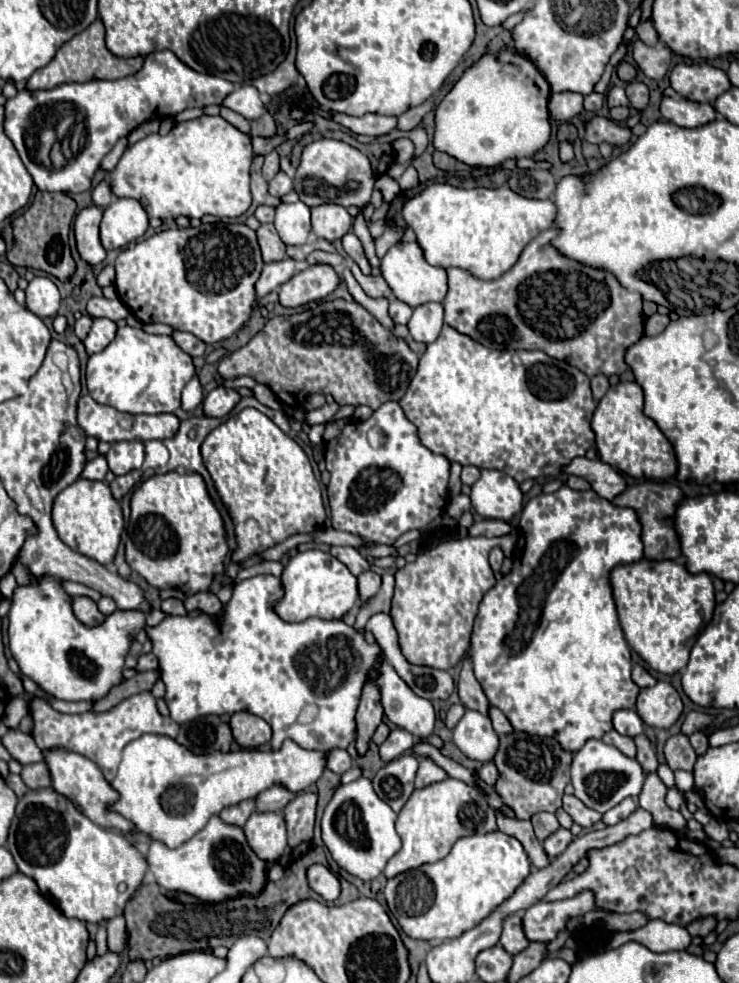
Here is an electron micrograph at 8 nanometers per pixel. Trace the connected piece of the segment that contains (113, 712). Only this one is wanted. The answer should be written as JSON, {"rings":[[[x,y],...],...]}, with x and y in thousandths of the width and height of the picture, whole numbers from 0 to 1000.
{"rings":[[[203,704],[181,706],[143,724],[114,724],[114,726],[81,726],[78,722],[73,722],[68,718],[68,714],[62,710],[49,708],[41,712],[38,724],[46,732],[43,749],[46,749],[49,757],[54,759],[54,763],[87,761],[92,765],[111,767],[135,779],[143,793],[154,791],[154,787],[160,783],[162,767],[173,755],[179,755],[187,749],[200,747],[200,745],[219,747],[227,751],[238,751],[238,747],[241,747],[241,737],[233,730],[222,730],[214,724],[211,710]]]}

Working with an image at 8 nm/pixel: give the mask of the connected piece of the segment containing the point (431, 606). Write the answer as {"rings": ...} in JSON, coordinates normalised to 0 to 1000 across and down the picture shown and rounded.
{"rings":[[[693,539],[678,546],[631,545],[598,551],[533,584],[536,598],[528,629],[539,643],[541,661],[555,675],[606,682],[631,665],[647,612],[671,592],[660,564],[667,555],[677,556],[686,568],[691,567],[700,550],[700,539]]]}

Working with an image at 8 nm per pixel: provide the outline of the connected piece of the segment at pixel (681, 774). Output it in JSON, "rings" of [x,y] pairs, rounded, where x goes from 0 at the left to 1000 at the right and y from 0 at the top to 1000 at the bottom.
{"rings":[[[926,783],[912,785],[913,798],[922,805],[934,805],[939,801],[938,787]]]}

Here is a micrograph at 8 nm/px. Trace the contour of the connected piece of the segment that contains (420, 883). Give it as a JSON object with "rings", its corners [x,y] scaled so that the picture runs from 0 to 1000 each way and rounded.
{"rings":[[[671,844],[620,852],[601,875],[571,879],[528,893],[520,909],[530,932],[555,954],[606,956],[652,938],[652,934],[696,909],[714,889],[717,879],[706,859]]]}

